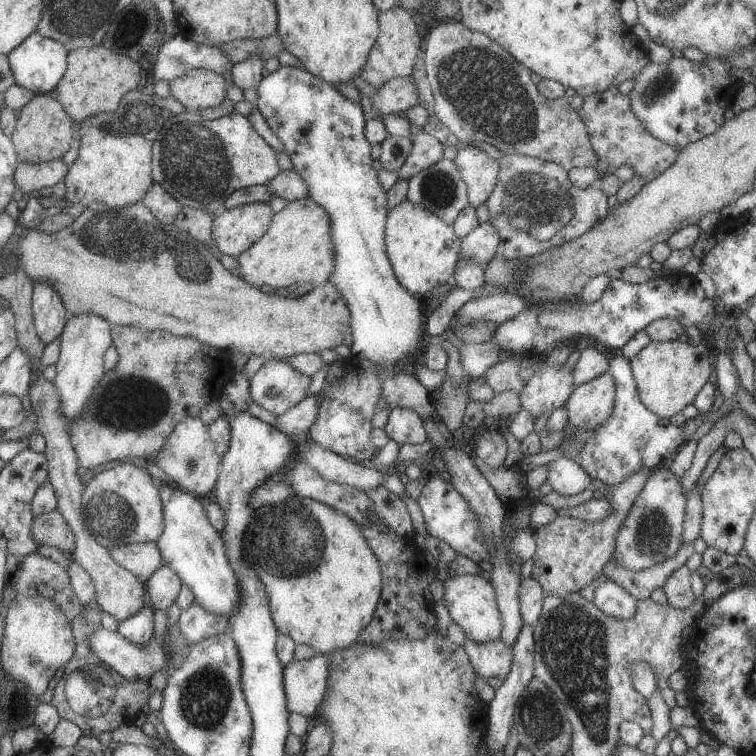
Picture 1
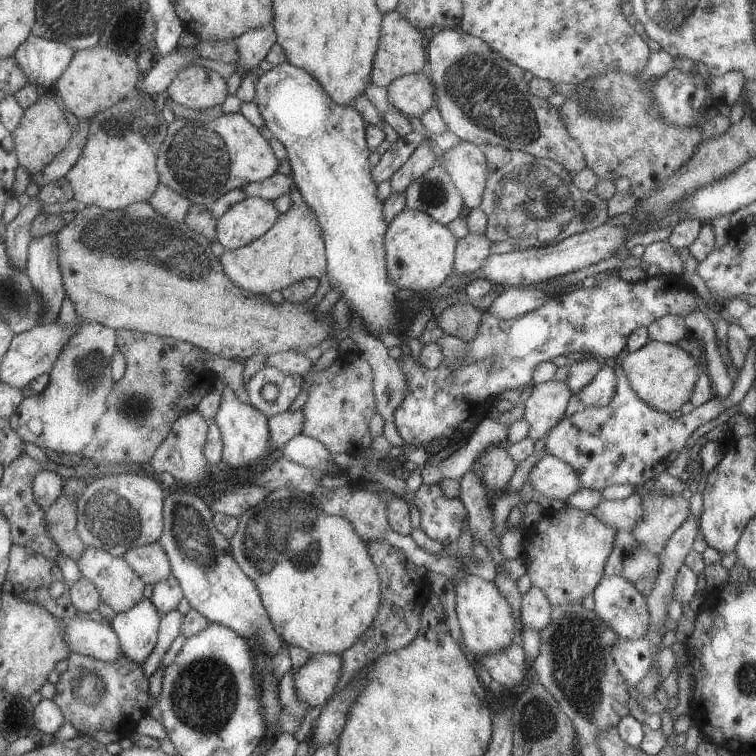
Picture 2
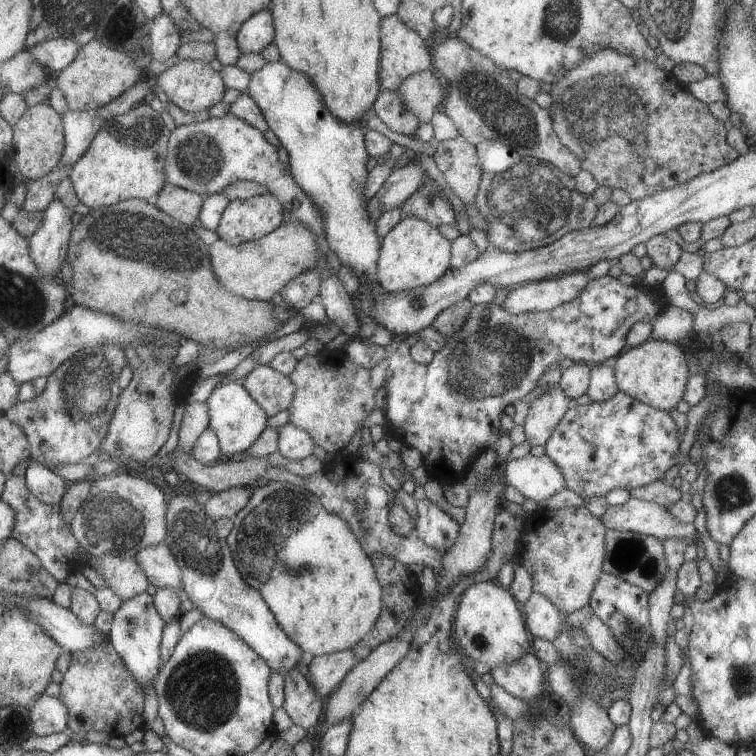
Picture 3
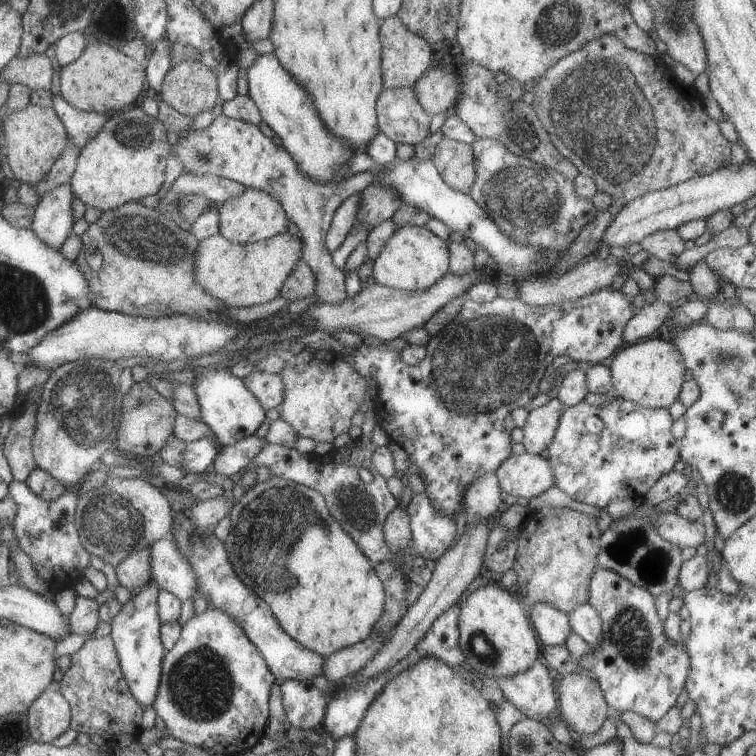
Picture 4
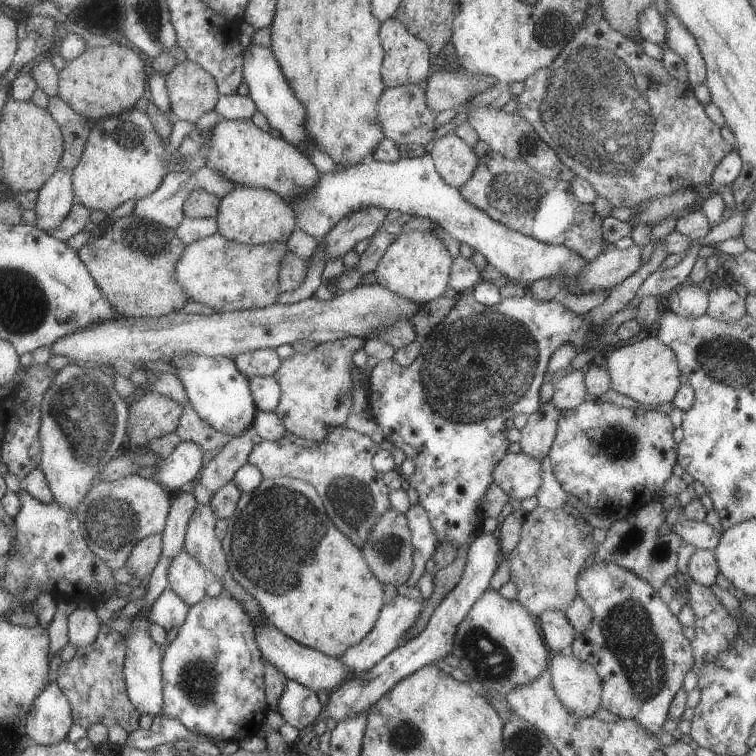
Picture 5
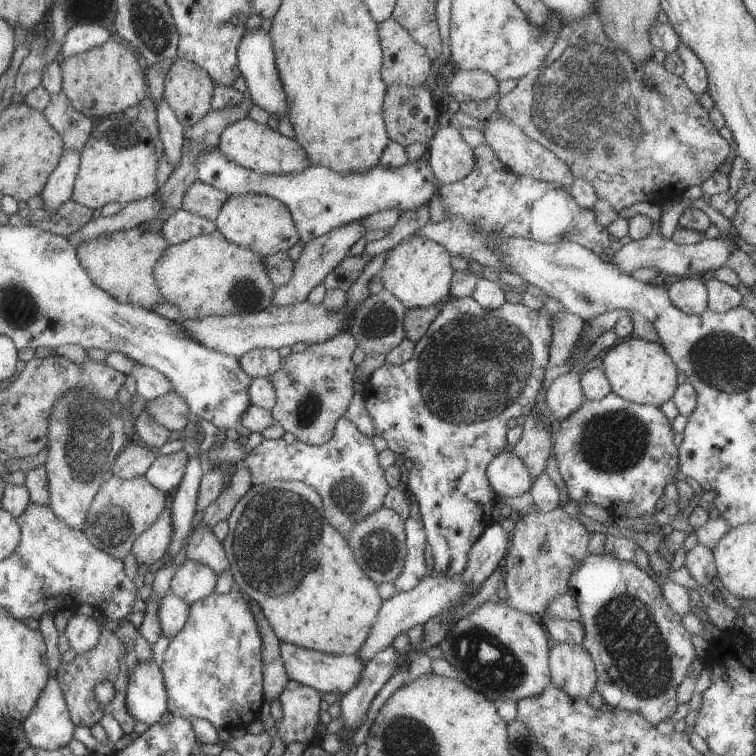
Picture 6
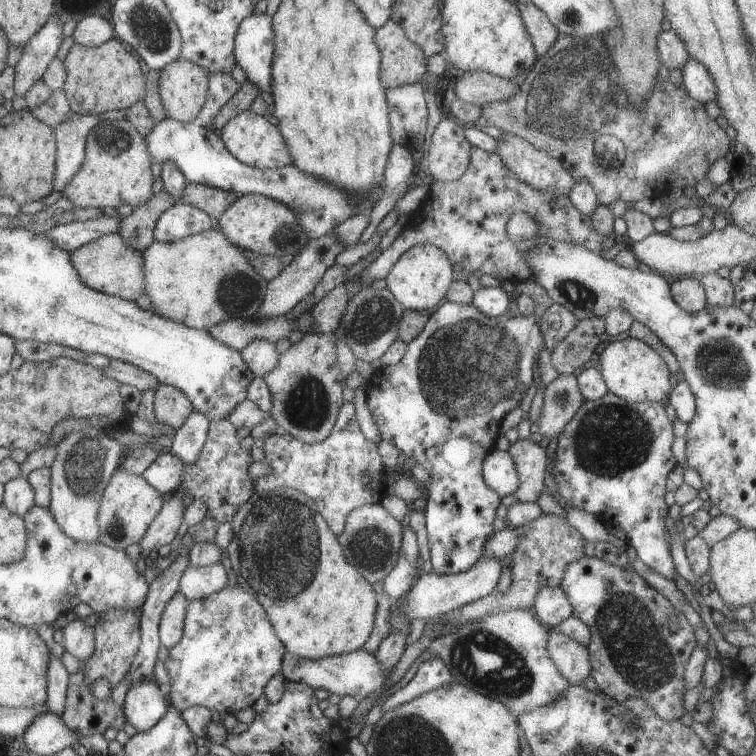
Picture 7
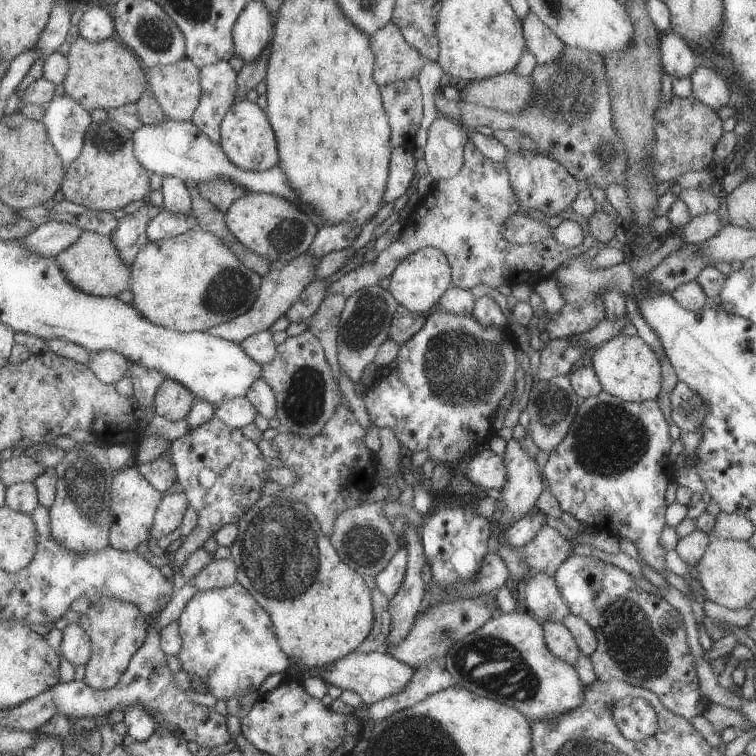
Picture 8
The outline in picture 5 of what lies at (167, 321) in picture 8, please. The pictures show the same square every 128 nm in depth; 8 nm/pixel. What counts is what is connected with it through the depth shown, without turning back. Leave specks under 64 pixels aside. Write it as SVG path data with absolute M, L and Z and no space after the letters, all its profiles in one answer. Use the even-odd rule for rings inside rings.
M216 233L186 245L182 258L174 267L174 278L180 282L184 294L188 294L188 300L210 306L218 313L263 309L278 301L280 266L284 254L288 251L286 242L245 245Z

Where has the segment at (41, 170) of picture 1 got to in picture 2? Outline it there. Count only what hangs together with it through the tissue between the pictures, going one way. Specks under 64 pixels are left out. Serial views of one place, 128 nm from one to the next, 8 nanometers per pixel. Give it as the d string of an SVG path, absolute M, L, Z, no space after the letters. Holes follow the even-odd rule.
M88 119L79 121L80 124L73 128L73 134L66 149L51 164L48 164L42 173L38 172L31 176L31 180L39 186L44 187L65 177L80 159L90 133L91 122Z

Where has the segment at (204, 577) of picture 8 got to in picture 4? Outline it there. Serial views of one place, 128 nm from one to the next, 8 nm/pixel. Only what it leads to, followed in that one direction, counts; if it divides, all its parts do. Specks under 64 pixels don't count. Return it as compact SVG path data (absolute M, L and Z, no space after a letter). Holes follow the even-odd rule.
M172 538L158 540L151 548L152 578L159 588L168 590L178 600L197 599L199 585L192 564L178 549Z

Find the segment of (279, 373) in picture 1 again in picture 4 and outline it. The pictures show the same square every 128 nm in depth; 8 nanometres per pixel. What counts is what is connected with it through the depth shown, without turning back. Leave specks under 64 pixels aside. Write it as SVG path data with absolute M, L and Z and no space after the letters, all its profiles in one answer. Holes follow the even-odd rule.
M257 371L250 374L243 379L244 385L254 397L260 402L260 405L264 408L264 411L279 409L284 401L284 384L282 378L278 373L266 373Z

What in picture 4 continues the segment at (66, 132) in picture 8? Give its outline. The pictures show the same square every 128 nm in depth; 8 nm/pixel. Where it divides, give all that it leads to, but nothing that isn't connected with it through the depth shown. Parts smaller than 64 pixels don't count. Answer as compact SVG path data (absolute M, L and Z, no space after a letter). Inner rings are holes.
M70 184L59 185L42 195L35 207L31 230L41 242L55 250L73 235L75 219L71 205L74 198Z

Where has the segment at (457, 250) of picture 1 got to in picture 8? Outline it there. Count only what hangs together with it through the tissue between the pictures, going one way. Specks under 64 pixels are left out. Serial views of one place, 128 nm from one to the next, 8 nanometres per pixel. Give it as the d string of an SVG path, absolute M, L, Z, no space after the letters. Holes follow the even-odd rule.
M424 247L409 254L398 264L389 277L389 291L400 305L413 313L428 315L438 307L438 301L444 292L452 286L451 266L448 258L436 247Z

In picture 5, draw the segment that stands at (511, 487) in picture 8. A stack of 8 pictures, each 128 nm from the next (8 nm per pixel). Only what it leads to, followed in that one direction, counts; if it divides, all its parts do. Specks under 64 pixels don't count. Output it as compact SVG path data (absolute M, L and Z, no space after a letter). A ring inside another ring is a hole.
M551 401L541 404L538 410L532 412L521 430L521 452L539 461L546 458L556 436L560 415L561 411Z

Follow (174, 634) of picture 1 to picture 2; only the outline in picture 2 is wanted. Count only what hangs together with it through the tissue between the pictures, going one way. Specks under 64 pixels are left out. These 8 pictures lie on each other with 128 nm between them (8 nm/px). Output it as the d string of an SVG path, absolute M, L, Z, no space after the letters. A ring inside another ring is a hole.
M74 616L72 619L62 620L63 638L71 653L79 653L99 659L100 661L117 661L125 655L111 628L106 622L93 622L83 616Z

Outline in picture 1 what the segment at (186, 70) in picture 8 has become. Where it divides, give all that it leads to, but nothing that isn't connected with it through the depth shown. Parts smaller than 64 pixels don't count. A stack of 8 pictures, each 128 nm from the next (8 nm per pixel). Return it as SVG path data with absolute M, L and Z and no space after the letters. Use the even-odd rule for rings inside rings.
M200 67L189 70L186 74L172 79L172 82L169 82L169 86L171 95L178 102L181 102L188 111L199 113L205 108L218 106L227 97L229 82L221 74Z

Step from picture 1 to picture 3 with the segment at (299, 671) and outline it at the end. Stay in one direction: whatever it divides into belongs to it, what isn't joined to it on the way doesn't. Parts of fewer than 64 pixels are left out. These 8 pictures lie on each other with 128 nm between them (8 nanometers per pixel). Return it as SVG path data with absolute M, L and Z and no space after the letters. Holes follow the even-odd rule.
M352 649L328 655L311 656L308 661L310 671L308 680L310 685L317 695L323 699L336 690L336 686L344 681L348 672L359 661Z

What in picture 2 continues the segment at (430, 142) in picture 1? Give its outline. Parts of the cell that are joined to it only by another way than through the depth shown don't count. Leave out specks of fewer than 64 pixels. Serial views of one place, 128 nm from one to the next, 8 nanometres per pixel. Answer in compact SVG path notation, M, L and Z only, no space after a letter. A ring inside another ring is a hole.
M427 140L418 146L418 149L408 158L408 161L398 170L389 180L392 183L392 193L399 194L412 186L412 184L426 175L437 163L437 157L434 155Z

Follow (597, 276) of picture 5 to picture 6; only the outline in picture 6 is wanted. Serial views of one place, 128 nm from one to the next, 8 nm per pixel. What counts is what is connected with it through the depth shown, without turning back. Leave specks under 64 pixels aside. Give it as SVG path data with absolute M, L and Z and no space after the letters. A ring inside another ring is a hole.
M654 224L645 238L624 243L622 248L614 253L612 260L609 261L610 264L616 266L620 274L628 274L628 276L646 268L656 268L665 274L682 277L702 276L708 270L716 271L724 266L733 250L738 248L733 240L725 235L714 239L703 237L700 242L693 245L677 245L671 238L664 238L658 227L658 224Z

